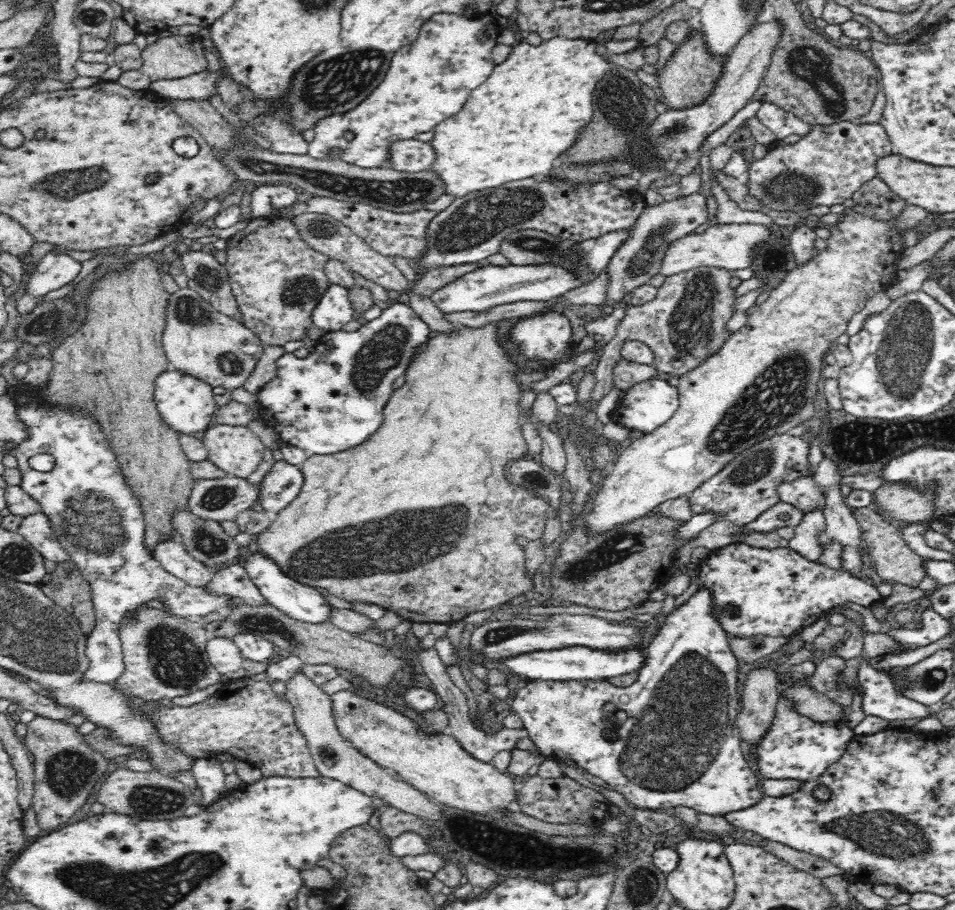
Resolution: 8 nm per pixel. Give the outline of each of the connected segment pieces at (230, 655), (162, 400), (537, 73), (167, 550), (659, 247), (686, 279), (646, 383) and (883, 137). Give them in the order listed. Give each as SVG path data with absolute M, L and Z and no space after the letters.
M209 636L205 649L210 662L221 675L236 672L236 670L242 668L243 656L241 650L235 645L233 638Z
M178 371L164 372L155 383L155 404L165 428L184 437L194 437L194 434L208 430L212 425L212 416L218 410L212 389L206 382Z
M562 36L543 40L538 46L526 42L514 45L510 58L496 66L488 82L472 92L466 108L456 114L456 118L448 118L448 122L436 126L436 138L431 144L434 144L438 158L431 168L446 182L447 193L461 197L538 174L552 175L552 160L574 146L592 120L594 90L602 78L619 69L606 55L598 54L598 45L593 39Z
M176 539L160 542L153 556L164 570L189 585L204 587L214 580L214 570L194 558L184 548L182 542Z
M699 191L686 197L665 199L661 204L646 207L608 262L612 284L608 288L606 300L620 305L621 300L628 296L632 289L647 283L652 276L659 274L664 254L670 250L670 244L684 238L686 234L694 233L698 226L708 222L708 218L710 218L708 200Z
M700 266L671 274L665 276L664 283L649 301L625 309L616 334L610 342L602 345L603 353L598 355L592 366L597 377L597 384L592 392L594 402L598 405L614 386L614 372L623 360L621 349L627 341L638 340L647 344L655 355L653 365L664 373L679 374L680 377L715 356L732 337L726 324L734 314L738 290L730 286L731 277L731 271L714 266Z
M650 378L622 390L622 396L619 397L617 403L620 408L619 423L624 428L630 428L631 431L638 430L643 435L654 432L659 426L671 420L674 414L677 414L680 407L678 392L676 386L672 386L672 384L668 384L666 380L660 380L660 378Z
M851 121L832 123L831 125L811 125L809 131L796 144L782 144L777 141L769 147L764 158L752 160L748 164L749 180L747 191L751 198L758 201L762 209L780 212L808 212L816 206L838 206L844 200L852 198L862 185L878 177L878 162L893 154L885 128L879 124L853 124Z

